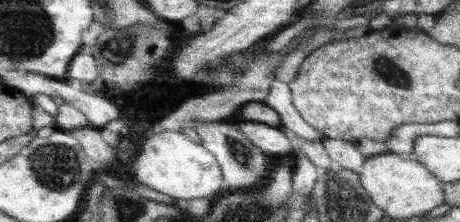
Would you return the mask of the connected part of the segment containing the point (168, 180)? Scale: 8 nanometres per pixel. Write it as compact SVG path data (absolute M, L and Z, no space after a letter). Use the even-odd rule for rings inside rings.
M173 130L144 136L142 149L137 153L133 176L141 184L161 194L185 201L209 198L213 202L228 190L215 156L203 144L194 142L183 132Z

